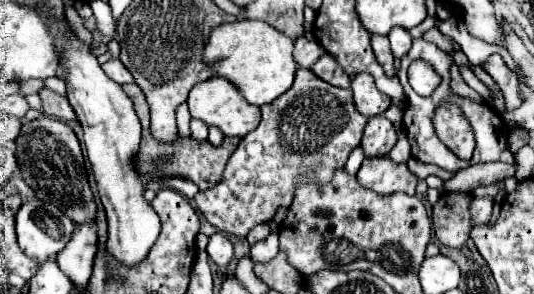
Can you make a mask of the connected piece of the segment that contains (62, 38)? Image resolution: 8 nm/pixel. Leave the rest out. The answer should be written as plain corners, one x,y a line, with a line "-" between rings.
67,20
51,22
49,30
57,36
57,42
65,46
61,58
65,58
65,66
69,70
67,98
83,126
87,156
95,174
99,198
107,212
109,222
107,250
121,264
137,266
147,258
161,230
157,212
145,200
145,182
135,166
141,142
141,122
133,110
133,102
129,100
129,96
117,82
113,82
103,72
97,58
91,54
91,48
79,42
77,34
67,24

